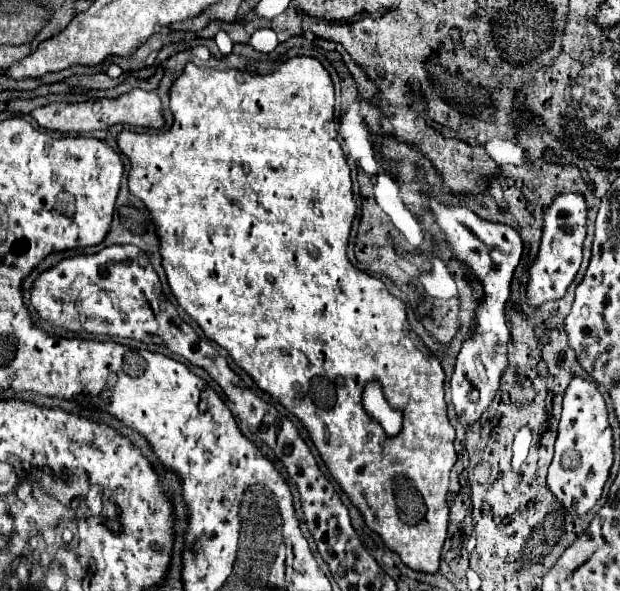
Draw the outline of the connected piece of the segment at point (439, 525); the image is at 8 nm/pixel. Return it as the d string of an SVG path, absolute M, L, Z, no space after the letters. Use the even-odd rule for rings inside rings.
M297 56L281 64L279 70L257 76L239 70L205 70L197 68L191 62L185 66L183 74L171 86L171 114L173 126L165 134L139 134L123 130L117 136L119 150L129 158L131 172L129 172L129 190L141 198L147 206L157 238L159 238L159 252L161 264L167 274L169 288L179 302L179 306L201 326L203 334L225 348L233 362L243 368L253 382L281 406L285 406L293 416L297 416L303 426L307 428L315 448L319 450L329 474L337 480L343 492L351 498L351 502L359 508L365 524L377 532L385 546L401 556L401 560L417 570L417 572L437 572L439 570L439 556L443 550L443 542L447 538L447 520L449 520L449 506L447 506L447 486L449 486L449 472L457 462L455 452L455 430L447 418L447 404L443 398L443 368L439 360L431 354L431 350L421 342L421 338L411 330L407 322L405 304L387 292L381 280L367 276L365 272L357 270L347 258L349 234L355 220L355 200L351 192L349 180L349 166L345 162L345 154L337 140L337 126L335 126L335 96L333 96L333 82L329 72L317 58ZM379 380L385 398L389 404L401 410L403 414L403 428L397 436L387 436L373 418L365 416L365 408L361 406L361 394L367 382Z

